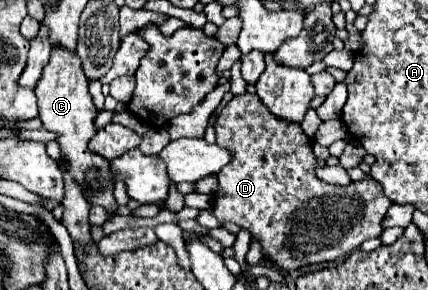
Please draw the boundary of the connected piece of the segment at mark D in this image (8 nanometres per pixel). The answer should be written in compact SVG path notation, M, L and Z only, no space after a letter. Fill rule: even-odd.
M246 93L242 97L234 97L216 117L214 131L216 143L220 147L228 147L234 155L234 161L228 163L228 167L224 167L224 171L218 175L220 191L214 195L212 213L220 223L232 221L242 229L248 229L252 237L260 239L264 257L270 257L276 267L294 271L304 265L330 263L356 251L366 239L380 237L382 219L392 205L380 183L370 175L362 181L352 181L348 187L320 183L314 175L316 157L312 153L310 139L294 123L280 123L280 119L272 119L256 95Z

